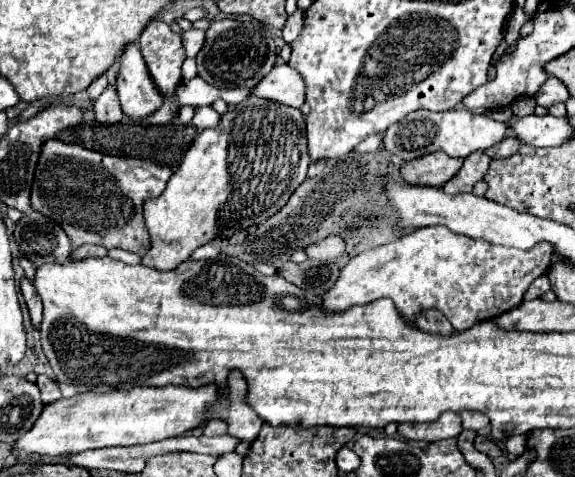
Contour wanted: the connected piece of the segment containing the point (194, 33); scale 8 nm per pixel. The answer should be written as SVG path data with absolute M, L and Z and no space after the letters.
M202 29L184 31L182 41L184 41L186 55L188 55L188 57L196 57L196 53L202 49L202 43L204 43L204 31L202 31Z

